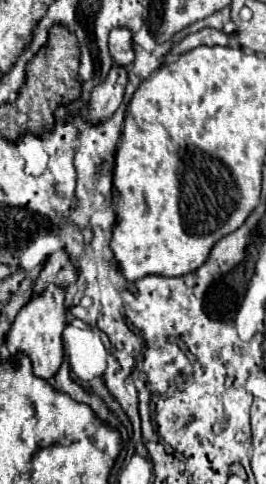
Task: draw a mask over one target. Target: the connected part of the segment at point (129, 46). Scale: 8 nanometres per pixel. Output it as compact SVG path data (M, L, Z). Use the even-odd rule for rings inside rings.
M114 28L110 32L110 54L114 58L114 64L130 66L134 62L134 44L132 44L132 32L128 28Z

